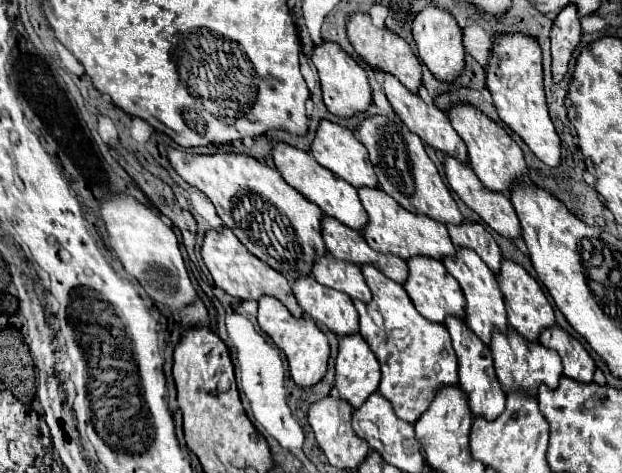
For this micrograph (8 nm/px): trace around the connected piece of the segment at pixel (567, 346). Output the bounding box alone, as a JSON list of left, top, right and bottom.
[539,325,595,383]

